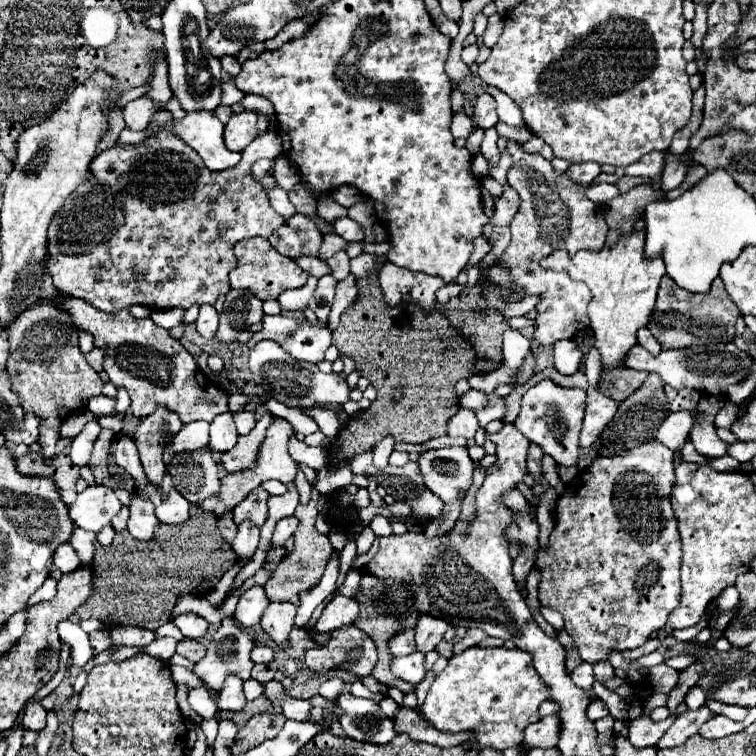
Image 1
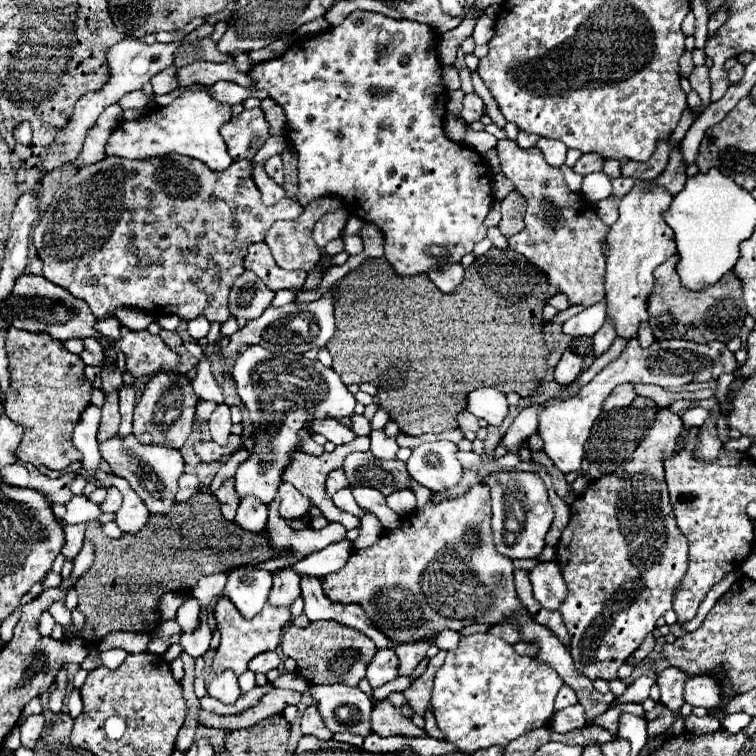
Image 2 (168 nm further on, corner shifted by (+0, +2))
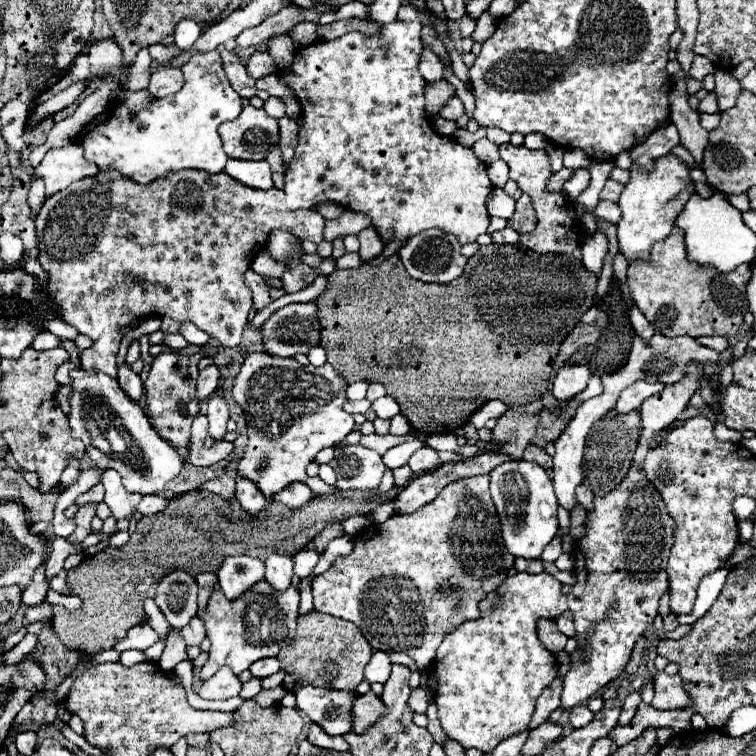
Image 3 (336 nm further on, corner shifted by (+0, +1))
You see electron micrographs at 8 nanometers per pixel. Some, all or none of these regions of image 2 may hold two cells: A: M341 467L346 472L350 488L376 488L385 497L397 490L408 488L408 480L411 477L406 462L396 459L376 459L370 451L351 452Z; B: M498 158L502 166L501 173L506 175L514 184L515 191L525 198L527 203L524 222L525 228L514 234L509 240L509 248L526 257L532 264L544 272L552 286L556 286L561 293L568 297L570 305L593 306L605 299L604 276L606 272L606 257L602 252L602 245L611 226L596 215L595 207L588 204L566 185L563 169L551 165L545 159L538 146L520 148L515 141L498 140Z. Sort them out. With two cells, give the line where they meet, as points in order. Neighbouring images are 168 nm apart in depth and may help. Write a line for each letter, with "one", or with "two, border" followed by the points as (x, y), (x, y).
A: one
B: one

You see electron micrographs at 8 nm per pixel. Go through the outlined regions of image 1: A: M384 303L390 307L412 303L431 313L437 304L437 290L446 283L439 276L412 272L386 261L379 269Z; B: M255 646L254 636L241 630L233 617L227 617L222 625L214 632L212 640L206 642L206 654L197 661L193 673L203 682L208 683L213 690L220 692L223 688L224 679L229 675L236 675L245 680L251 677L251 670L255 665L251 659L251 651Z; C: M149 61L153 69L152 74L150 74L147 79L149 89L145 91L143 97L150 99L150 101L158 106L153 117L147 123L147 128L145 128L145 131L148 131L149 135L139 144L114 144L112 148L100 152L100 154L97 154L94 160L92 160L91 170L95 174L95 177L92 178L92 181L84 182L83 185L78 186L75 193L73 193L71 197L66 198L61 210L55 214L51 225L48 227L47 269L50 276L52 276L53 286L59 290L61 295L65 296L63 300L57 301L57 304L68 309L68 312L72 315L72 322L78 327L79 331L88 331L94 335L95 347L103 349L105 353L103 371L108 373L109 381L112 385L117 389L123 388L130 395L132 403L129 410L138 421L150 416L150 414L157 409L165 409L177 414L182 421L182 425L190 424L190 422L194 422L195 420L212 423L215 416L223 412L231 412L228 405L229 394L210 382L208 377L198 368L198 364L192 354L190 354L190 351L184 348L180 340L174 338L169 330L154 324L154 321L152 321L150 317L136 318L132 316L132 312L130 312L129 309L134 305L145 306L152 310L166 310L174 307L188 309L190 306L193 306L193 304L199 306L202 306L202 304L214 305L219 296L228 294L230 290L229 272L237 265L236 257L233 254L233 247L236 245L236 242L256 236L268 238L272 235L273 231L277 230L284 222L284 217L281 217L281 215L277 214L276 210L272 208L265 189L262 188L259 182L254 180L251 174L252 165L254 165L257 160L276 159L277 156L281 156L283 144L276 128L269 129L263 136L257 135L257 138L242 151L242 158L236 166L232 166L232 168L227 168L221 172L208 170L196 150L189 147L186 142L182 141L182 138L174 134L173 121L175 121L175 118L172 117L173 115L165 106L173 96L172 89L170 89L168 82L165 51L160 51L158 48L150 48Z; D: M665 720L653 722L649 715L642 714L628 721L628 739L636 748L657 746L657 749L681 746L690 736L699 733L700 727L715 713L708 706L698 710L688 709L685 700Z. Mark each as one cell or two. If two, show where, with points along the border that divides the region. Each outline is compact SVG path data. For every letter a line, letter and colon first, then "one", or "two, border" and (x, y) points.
A: one
B: one
C: two, border (65, 296), (68, 294), (83, 298), (107, 313), (128, 309)
D: two, border (688, 709), (682, 712), (665, 730), (656, 742), (657, 745)

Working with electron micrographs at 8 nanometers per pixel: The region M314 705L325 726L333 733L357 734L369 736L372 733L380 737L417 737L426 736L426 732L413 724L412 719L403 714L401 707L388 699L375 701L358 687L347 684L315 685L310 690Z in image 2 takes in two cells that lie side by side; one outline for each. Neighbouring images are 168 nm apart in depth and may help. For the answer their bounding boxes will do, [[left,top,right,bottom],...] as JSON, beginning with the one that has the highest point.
[[310,684,374,734],[370,699,426,737]]

